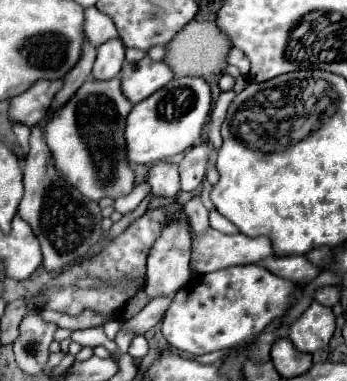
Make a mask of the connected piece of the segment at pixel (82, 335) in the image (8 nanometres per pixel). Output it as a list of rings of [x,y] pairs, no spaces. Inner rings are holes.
[[[103,328],[77,330],[77,332],[71,334],[71,340],[77,342],[77,344],[81,344],[81,346],[91,346],[91,348],[95,348],[95,346],[105,346],[105,348],[109,348],[111,352],[115,352],[115,348],[117,348],[117,346],[105,336]]]

